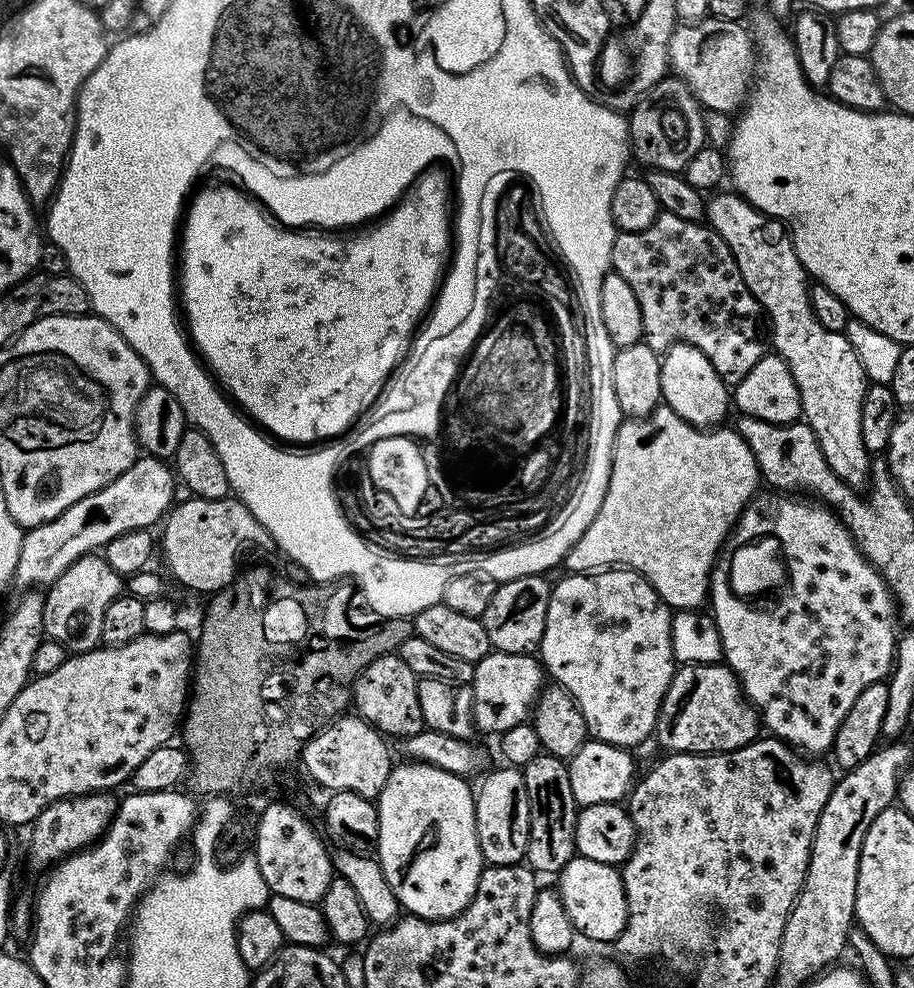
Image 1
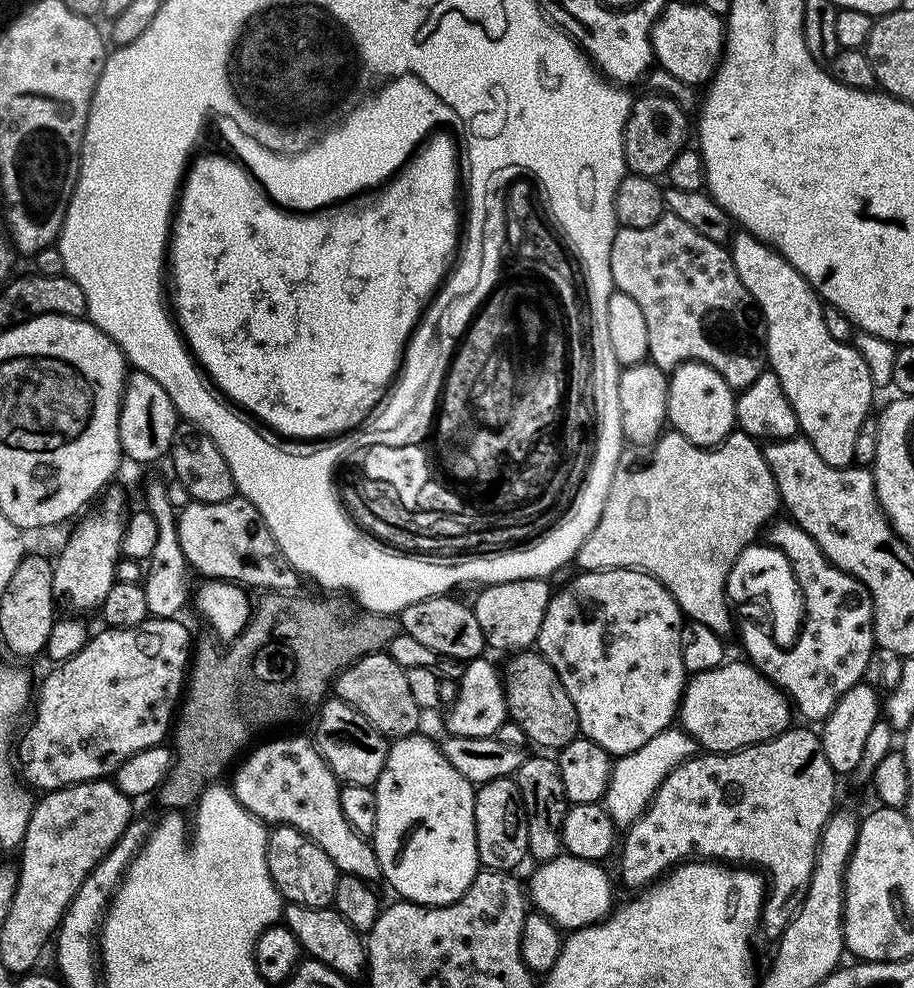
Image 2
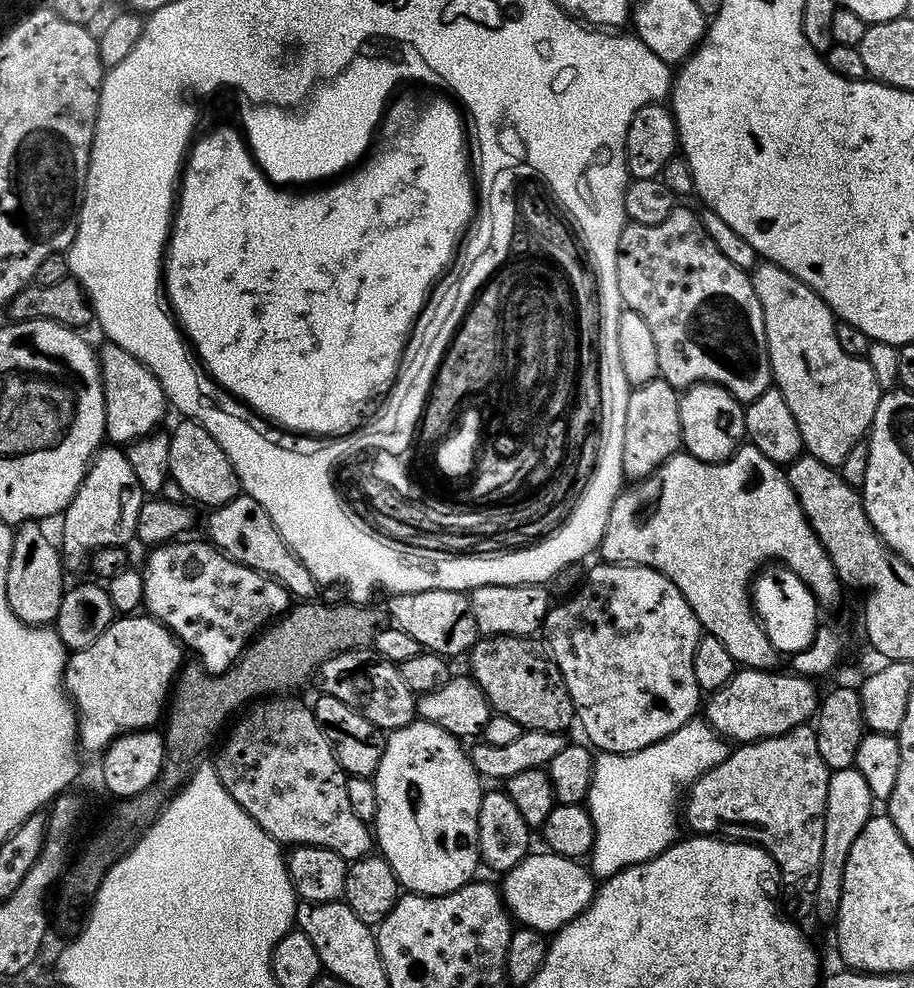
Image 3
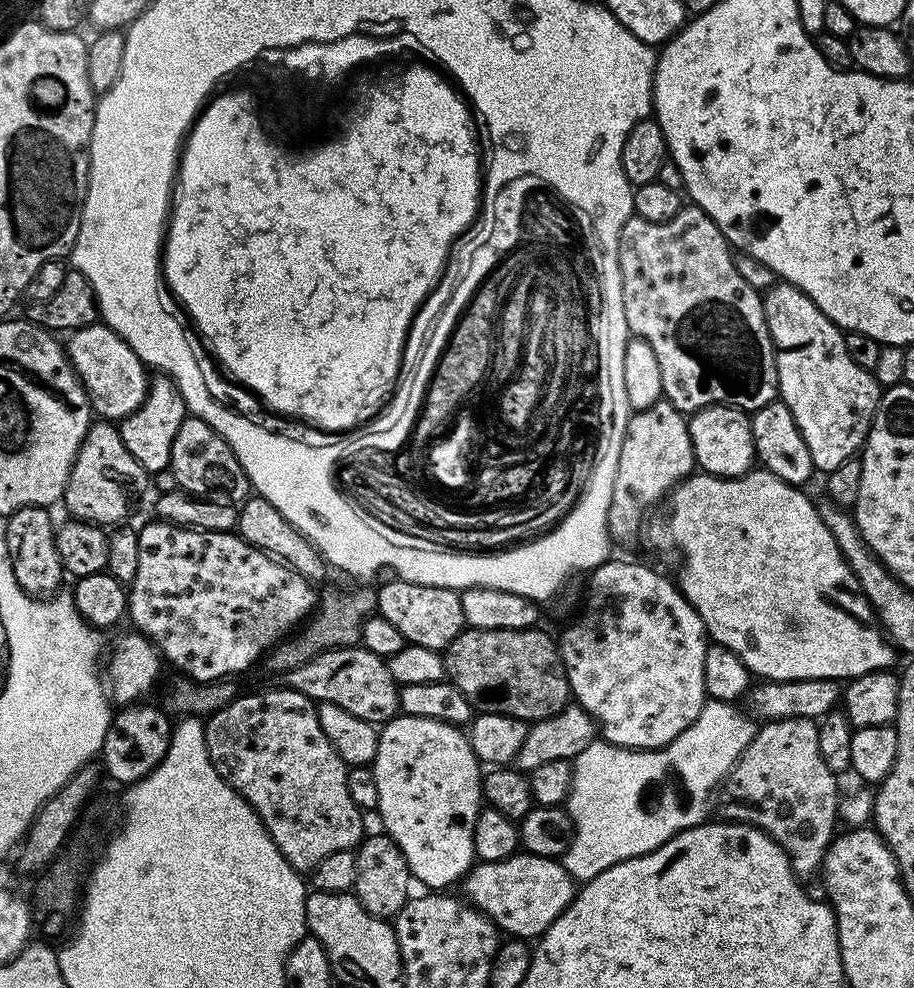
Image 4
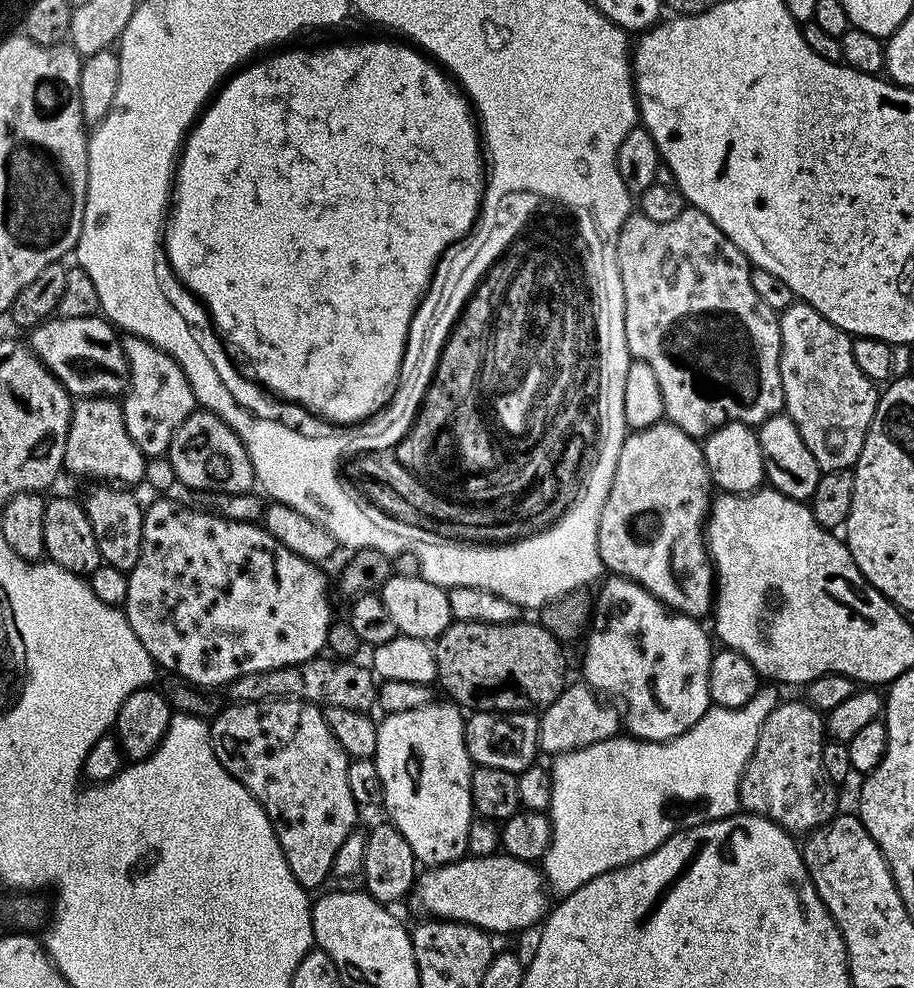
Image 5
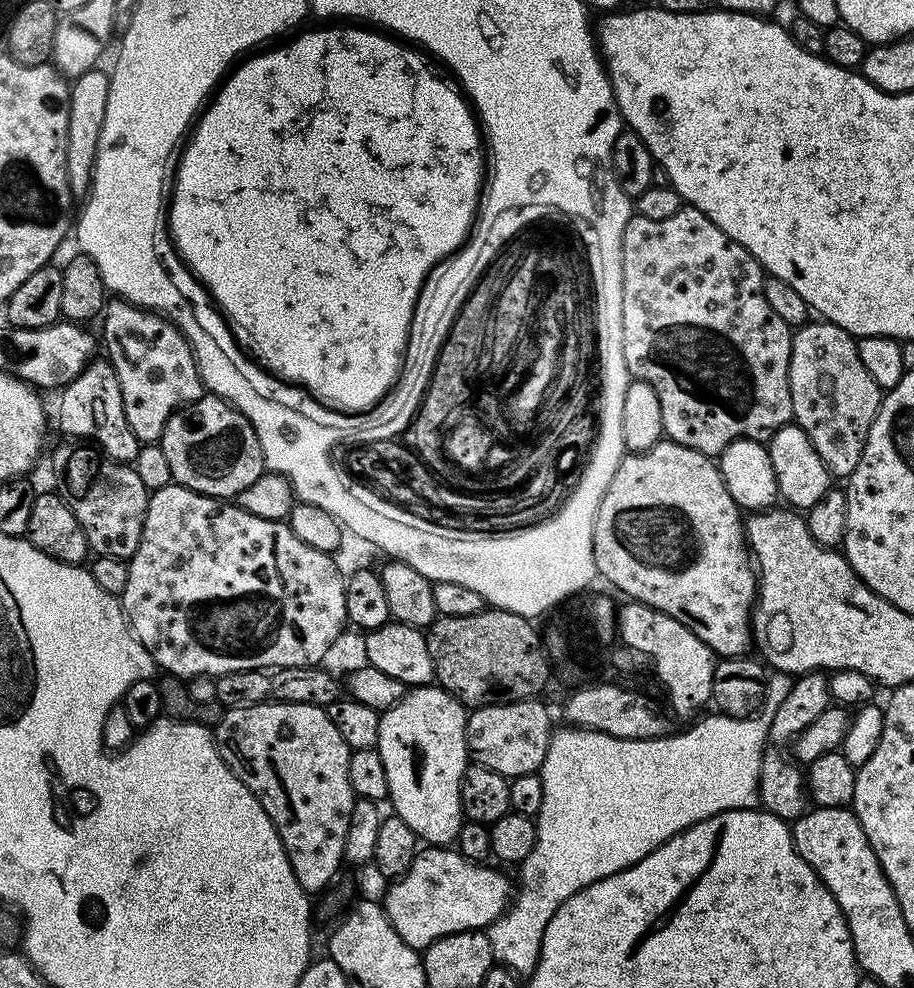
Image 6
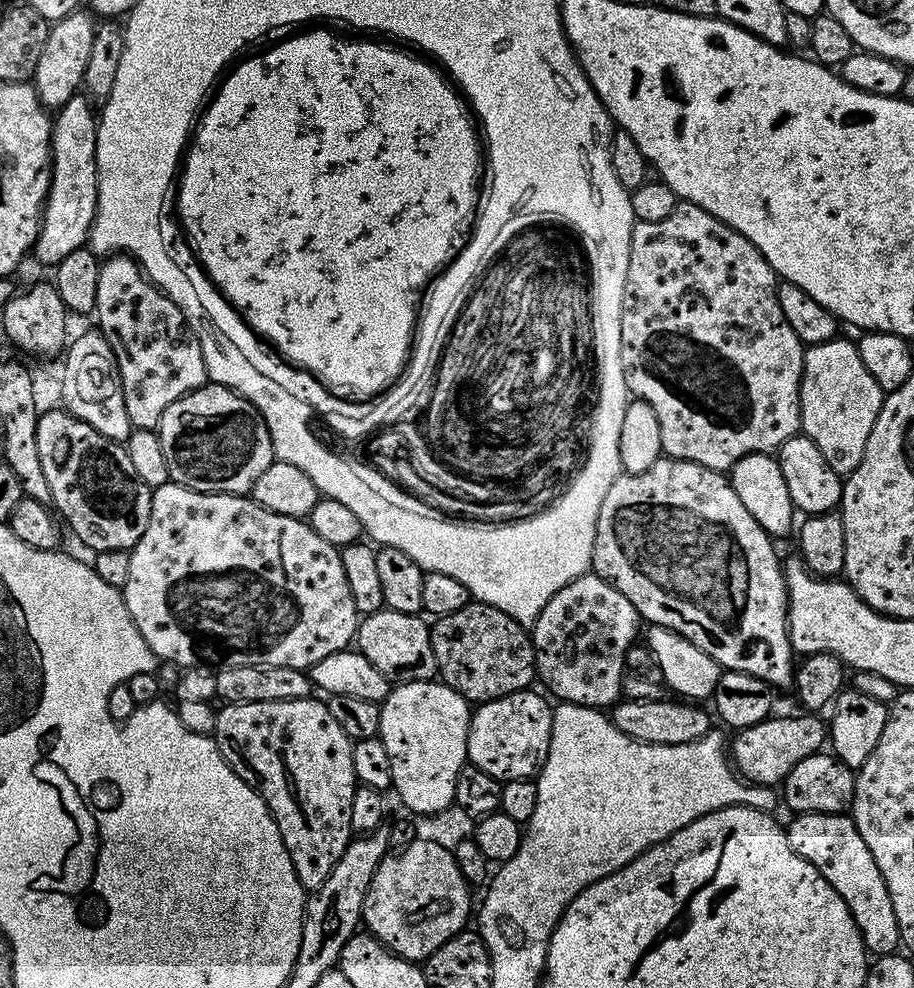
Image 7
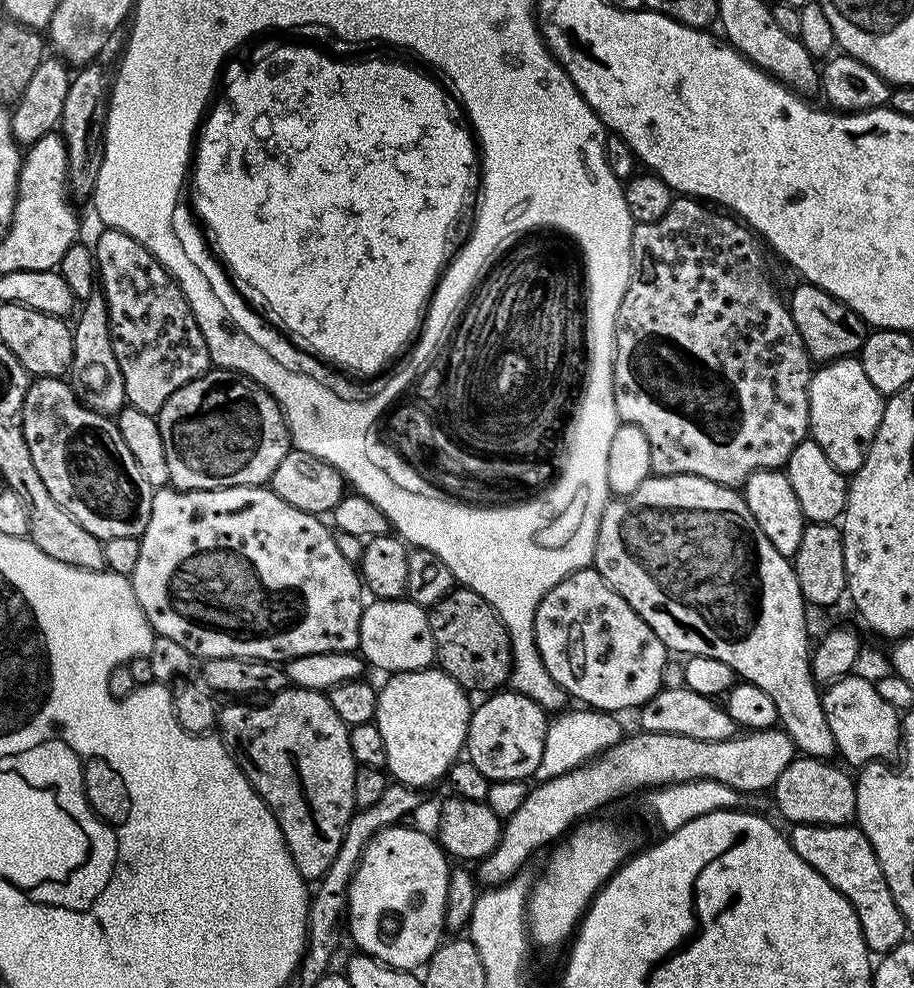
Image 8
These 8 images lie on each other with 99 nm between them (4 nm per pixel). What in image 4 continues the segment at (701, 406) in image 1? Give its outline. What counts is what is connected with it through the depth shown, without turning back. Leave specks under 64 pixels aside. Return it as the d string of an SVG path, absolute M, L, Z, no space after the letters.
M715 404L691 413L688 420L690 442L701 473L710 476L741 476L751 472L757 463L754 434L749 413L741 408Z

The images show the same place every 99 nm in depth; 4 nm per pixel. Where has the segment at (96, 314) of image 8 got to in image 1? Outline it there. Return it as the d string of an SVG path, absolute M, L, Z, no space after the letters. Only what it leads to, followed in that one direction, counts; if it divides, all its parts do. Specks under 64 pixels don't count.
M89 554L78 558L70 567L62 573L47 589L44 598L44 635L49 640L58 642L69 653L89 652L91 648L101 643L102 618L106 614L106 606L114 602L122 594L122 578L113 570L103 555Z

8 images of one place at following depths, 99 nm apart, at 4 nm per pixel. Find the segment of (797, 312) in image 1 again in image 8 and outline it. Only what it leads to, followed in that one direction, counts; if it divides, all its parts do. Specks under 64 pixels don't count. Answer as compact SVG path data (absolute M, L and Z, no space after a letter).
M856 358L821 363L813 371L808 397L810 398L810 422L808 423L810 439L818 446L822 446L822 454L826 454L830 462L834 462L839 472L845 474L857 472L862 462L866 462L866 454L874 442L874 434L878 434L878 426L882 426L886 397L878 390L874 390L870 378L866 378L866 370L862 370L860 361Z

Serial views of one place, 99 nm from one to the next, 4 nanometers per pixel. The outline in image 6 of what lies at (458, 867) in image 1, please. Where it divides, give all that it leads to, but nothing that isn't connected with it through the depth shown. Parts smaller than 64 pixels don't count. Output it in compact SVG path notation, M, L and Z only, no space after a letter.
M439 686L409 687L403 698L380 717L376 747L386 766L391 811L425 845L451 845L460 829L460 787L462 774L470 763L467 725L465 705Z

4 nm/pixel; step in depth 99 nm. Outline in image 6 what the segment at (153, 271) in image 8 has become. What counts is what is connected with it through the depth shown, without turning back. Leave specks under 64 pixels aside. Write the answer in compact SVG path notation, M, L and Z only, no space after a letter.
M109 299L104 305L103 320L102 348L108 351L106 359L112 365L122 390L126 422L140 439L141 445L155 444L175 412L185 404L201 400L206 394L194 350L167 316L161 316L149 308L140 308L129 300Z

